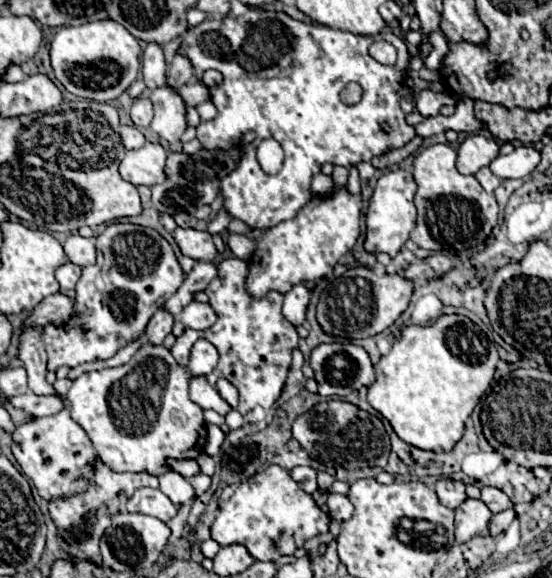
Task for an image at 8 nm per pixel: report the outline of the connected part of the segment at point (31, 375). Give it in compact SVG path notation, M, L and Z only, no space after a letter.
M26 328L20 334L20 358L24 362L24 368L28 372L28 386L34 394L42 394L42 396L58 396L64 400L64 396L60 396L52 384L46 382L46 350L44 350L44 342L42 336L32 330Z

